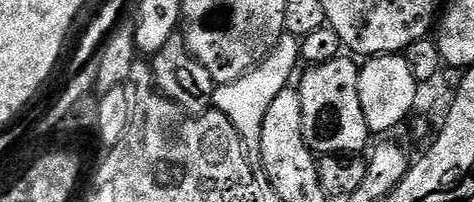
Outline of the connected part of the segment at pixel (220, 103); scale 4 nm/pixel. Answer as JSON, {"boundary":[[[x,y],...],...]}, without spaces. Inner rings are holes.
{"boundary":[[[285,33],[282,35],[273,53],[264,62],[259,63],[252,71],[238,78],[236,82],[219,84],[213,95],[213,108],[224,113],[237,129],[242,139],[243,148],[251,166],[261,164],[260,153],[261,130],[263,129],[264,113],[268,106],[276,99],[277,94],[291,84],[290,80],[296,67],[301,62],[301,42],[294,35]]]}

